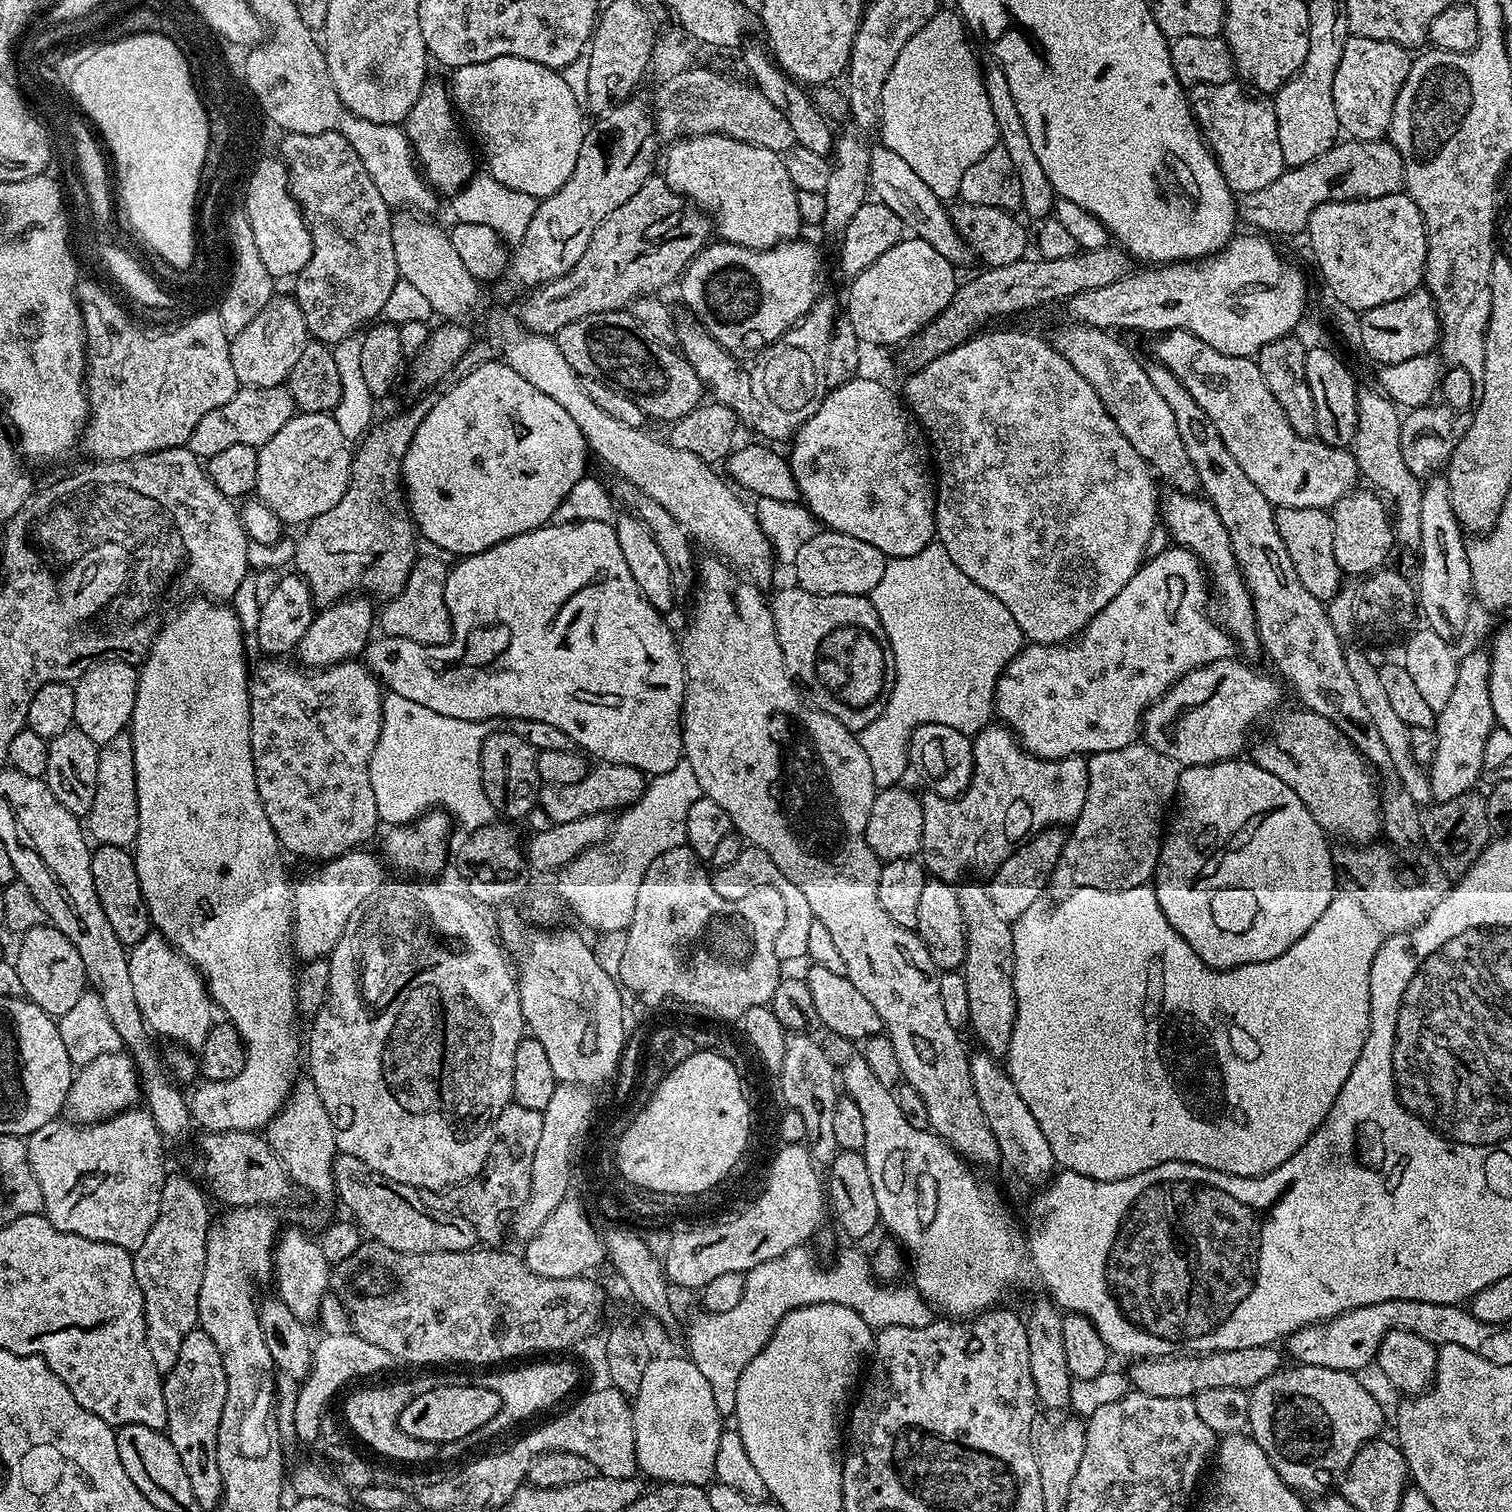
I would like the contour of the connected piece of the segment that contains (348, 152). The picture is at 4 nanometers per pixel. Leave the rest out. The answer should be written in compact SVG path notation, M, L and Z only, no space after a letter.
M289 132L283 138L285 140L280 144L279 155L288 165L288 188L299 204L312 235L312 257L295 277L294 295L306 318L309 337L334 346L348 336L357 335L365 325L375 321L384 311L390 290L394 290L398 279L392 237L394 212L386 198L378 194L378 186L374 186L370 174L357 170L360 162L358 154L354 154L354 146L350 146L342 134Z

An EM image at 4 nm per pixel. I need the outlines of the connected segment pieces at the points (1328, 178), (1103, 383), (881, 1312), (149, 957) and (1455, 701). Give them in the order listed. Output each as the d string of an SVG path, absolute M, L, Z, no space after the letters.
M1341 139L1333 144L1326 154L1314 158L1314 162L1306 162L1297 168L1288 168L1281 176L1274 178L1270 186L1262 186L1262 190L1243 193L1238 200L1238 216L1241 221L1249 224L1249 229L1260 234L1277 232L1280 236L1292 236L1295 232L1303 233L1308 227L1314 210L1323 204L1346 202L1347 200L1373 200L1398 196L1404 192L1404 163L1402 154L1387 139L1354 140Z
M1068 322L1065 328L1057 330L1054 343L1058 354L1062 354L1074 366L1074 370L1078 370L1078 374L1082 374L1082 378L1094 386L1094 394L1098 394L1102 406L1106 406L1110 418L1114 418L1118 430L1126 434L1126 442L1138 450L1148 467L1161 477L1164 475L1166 479L1173 480L1176 483L1173 485L1179 491L1195 493L1200 488L1200 479L1194 470L1194 462L1190 462L1190 454L1186 454L1186 446L1182 446L1182 434L1178 434L1178 422L1174 422L1174 413L1170 411L1170 406L1166 406L1162 394L1154 390L1154 382L1150 382L1147 367L1143 363L1140 365L1135 354L1112 336L1115 335L1111 331L1100 326Z
M801 1246L794 1250L786 1250L778 1258L770 1258L770 1262L762 1262L762 1266L754 1266L744 1276L744 1289L738 1306L726 1310L725 1313L712 1313L701 1311L701 1316L692 1324L688 1332L687 1355L702 1370L706 1382L710 1382L710 1391L714 1394L714 1406L718 1406L721 1417L728 1418L736 1411L736 1391L738 1390L738 1378L742 1378L742 1370L750 1366L752 1359L766 1346L766 1342L774 1334L778 1322L795 1308L810 1306L811 1304L837 1304L846 1306L862 1316L865 1322L874 1330L889 1328L890 1326L926 1326L932 1323L934 1312L929 1305L924 1303L911 1287L892 1288L874 1279L872 1265L869 1257L859 1252L859 1247L848 1246L836 1256L836 1261L828 1269L819 1268L812 1257L811 1247Z
M155 930L149 931L142 942L131 945L128 965L130 982L134 985L134 1002L138 1002L138 1010L149 1029L157 1037L165 1036L180 1044L176 1046L199 1050L214 1023L214 1005L200 971Z
M1476 650L1462 656L1453 693L1440 713L1437 713L1435 756L1428 766L1431 799L1442 803L1471 791L1483 775L1486 738L1495 728L1495 714L1490 701L1489 674L1491 657L1487 651Z

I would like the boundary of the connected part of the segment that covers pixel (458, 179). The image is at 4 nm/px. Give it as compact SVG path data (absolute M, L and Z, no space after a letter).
M432 78L425 83L422 94L418 94L418 102L414 102L407 120L402 125L425 181L440 194L461 192L478 168L475 158L472 157L472 148L468 145L459 123L461 124L461 121L454 111L449 85L439 84Z

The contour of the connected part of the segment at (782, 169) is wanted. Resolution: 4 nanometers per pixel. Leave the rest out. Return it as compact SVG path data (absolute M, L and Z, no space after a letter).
M717 132L685 136L671 141L667 148L668 153L662 156L666 186L707 214L715 235L723 243L764 252L801 235L797 191L781 153L750 146Z

